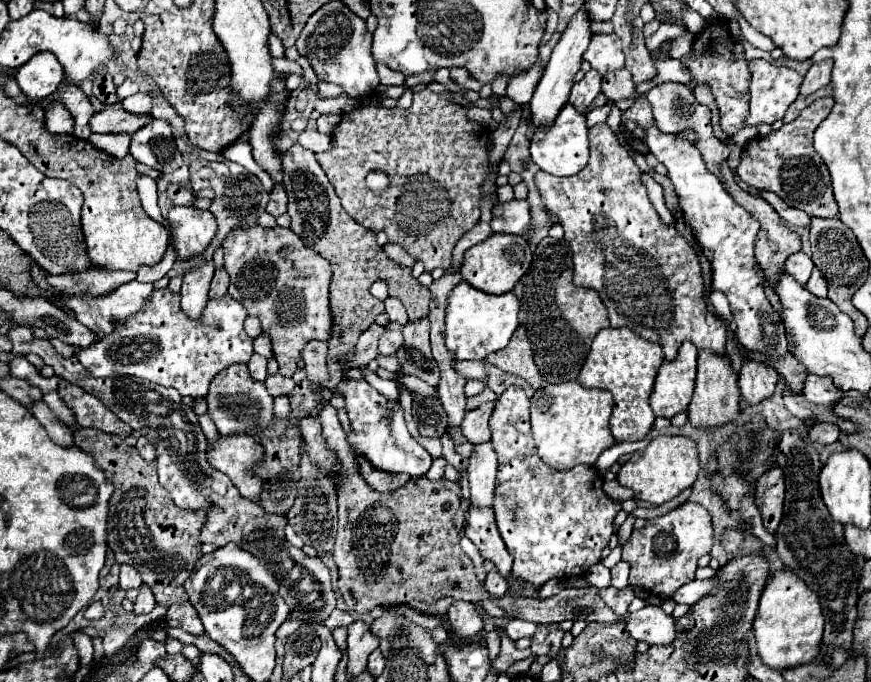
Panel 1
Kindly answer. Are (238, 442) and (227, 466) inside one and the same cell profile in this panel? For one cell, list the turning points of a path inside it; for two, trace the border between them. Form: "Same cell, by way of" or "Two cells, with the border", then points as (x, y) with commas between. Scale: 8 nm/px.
Same cell, by way of (226, 452)

